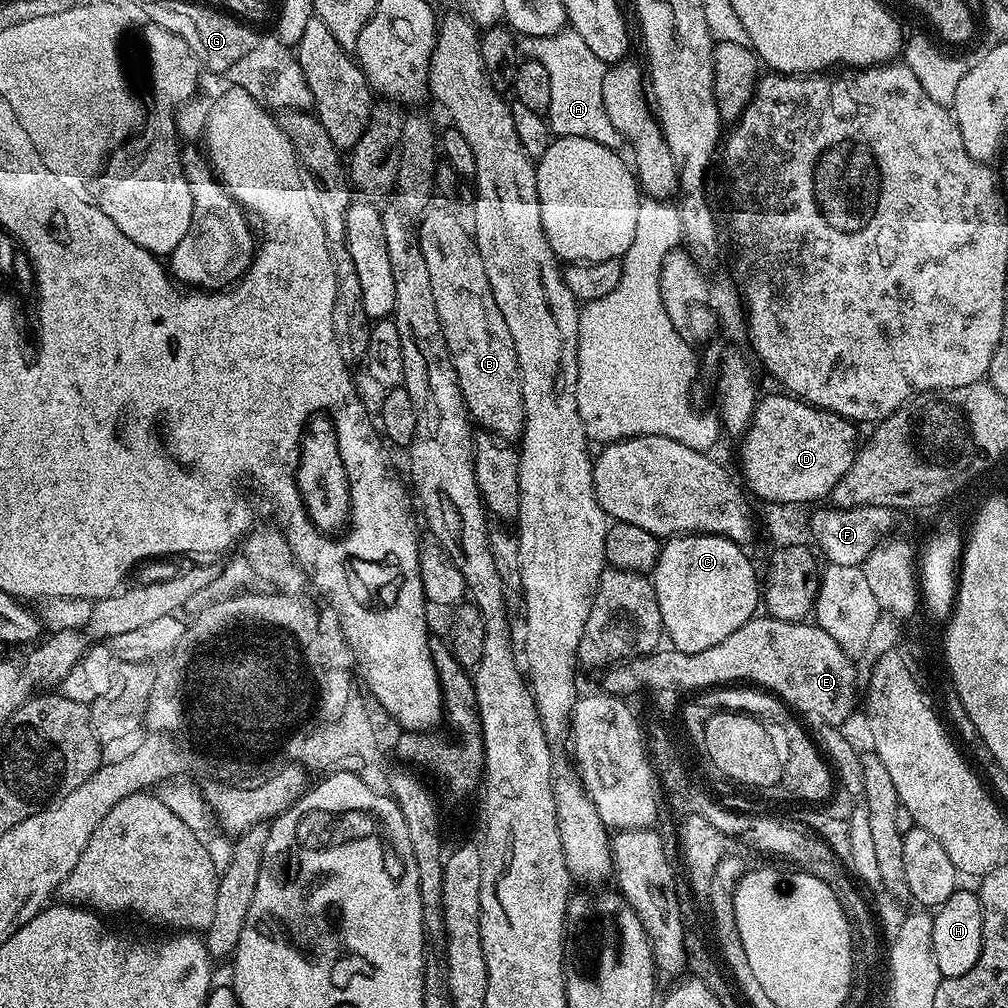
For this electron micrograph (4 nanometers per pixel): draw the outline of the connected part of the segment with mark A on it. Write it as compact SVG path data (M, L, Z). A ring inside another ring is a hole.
M565 30L552 36L525 36L519 41L518 48L525 57L542 62L546 74L550 74L550 106L546 119L553 137L590 138L590 142L598 142L607 148L621 147L622 138L614 130L614 122L606 118L606 106L602 102L602 78L606 66L594 58L577 32Z

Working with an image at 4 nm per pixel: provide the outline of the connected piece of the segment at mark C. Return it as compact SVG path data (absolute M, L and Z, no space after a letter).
M689 534L674 536L661 543L658 562L650 573L650 579L658 598L658 610L662 614L667 639L672 639L671 647L675 651L698 654L698 650L718 646L718 642L734 634L738 626L757 615L762 604L762 584L758 576L756 580L756 568L744 551L741 545L727 540L725 536Z

